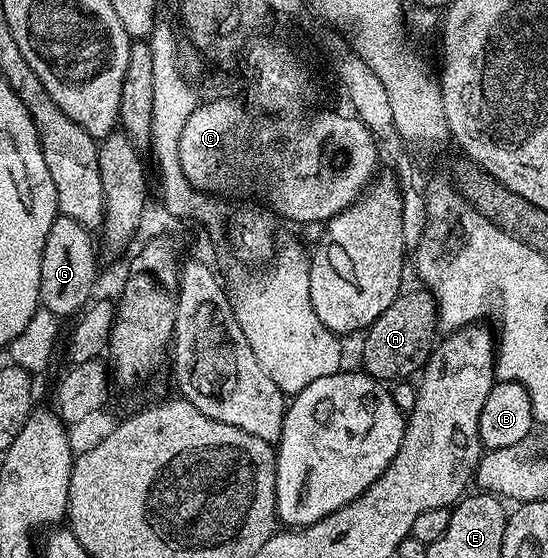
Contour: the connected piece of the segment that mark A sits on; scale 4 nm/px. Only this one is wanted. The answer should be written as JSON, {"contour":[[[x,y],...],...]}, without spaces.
{"contour":[[[427,290],[419,291],[405,291],[366,330],[362,368],[376,380],[400,382],[415,377],[432,354],[438,340],[436,299]]]}

